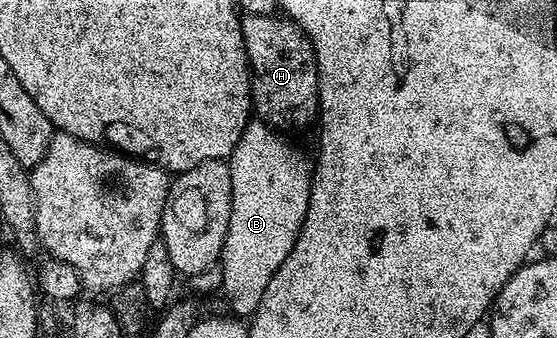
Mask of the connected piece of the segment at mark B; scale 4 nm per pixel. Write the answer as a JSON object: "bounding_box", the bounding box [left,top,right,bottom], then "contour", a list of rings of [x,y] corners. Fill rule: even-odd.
{"bounding_box":[220,118,312,318],"contour":[[[257,118],[251,119],[244,134],[240,136],[240,142],[236,144],[236,150],[228,158],[232,186],[231,218],[220,259],[223,274],[221,291],[226,292],[230,299],[229,311],[238,318],[253,316],[260,306],[264,290],[268,290],[268,282],[272,282],[272,274],[280,270],[284,258],[288,258],[308,210],[312,183],[311,165],[306,165],[305,158],[282,136],[285,135],[279,134],[269,124],[264,124]]]}

